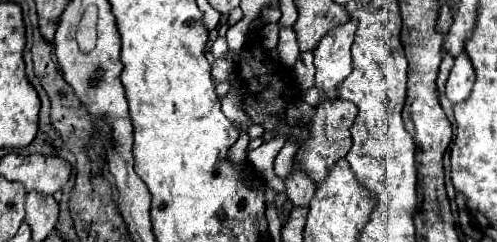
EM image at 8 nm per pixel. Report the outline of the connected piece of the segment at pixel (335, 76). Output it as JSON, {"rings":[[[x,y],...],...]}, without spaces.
{"rings":[[[355,20],[333,28],[315,50],[315,88],[325,94],[325,100],[337,98],[337,84],[351,72],[351,44],[355,36]]]}

